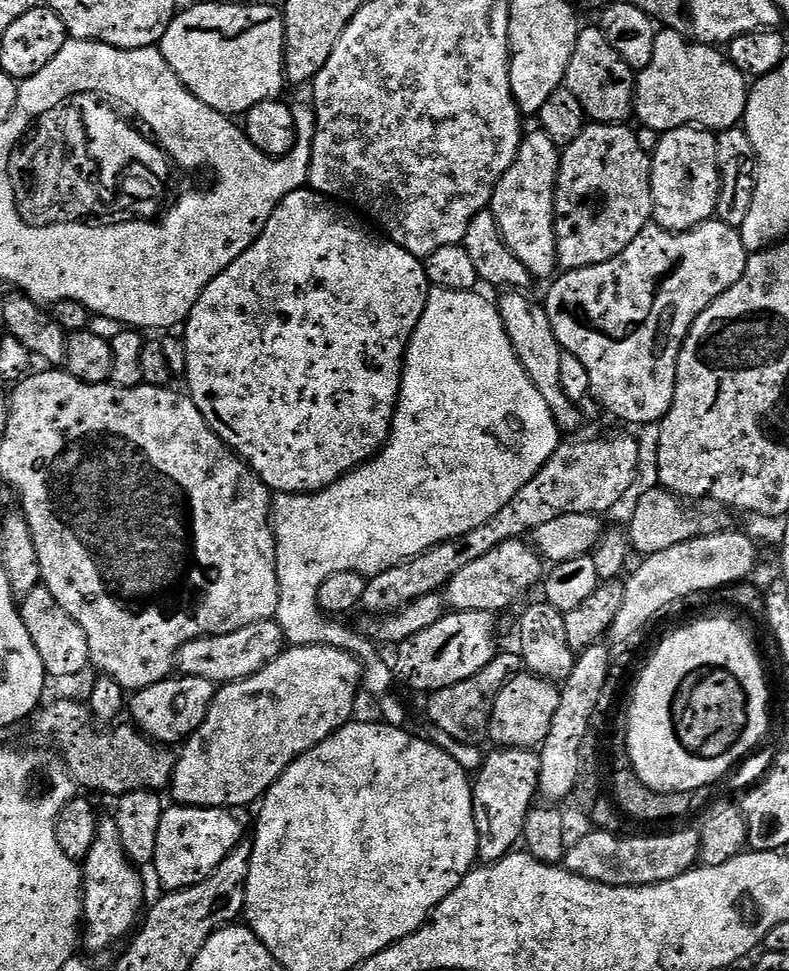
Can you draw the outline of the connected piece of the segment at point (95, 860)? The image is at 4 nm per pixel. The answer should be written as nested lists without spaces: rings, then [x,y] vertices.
[[[101,819],[94,846],[90,846],[90,854],[82,861],[84,877],[83,947],[88,947],[92,952],[104,952],[111,944],[118,943],[123,936],[128,938],[133,935],[146,908],[144,880],[136,872],[139,872],[137,865],[133,864],[122,850],[115,819]]]

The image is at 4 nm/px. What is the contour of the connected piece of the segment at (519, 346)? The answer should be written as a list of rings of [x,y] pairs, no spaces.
[[[508,290],[498,300],[500,317],[506,326],[506,334],[514,346],[514,354],[518,354],[518,362],[526,370],[530,382],[546,398],[546,406],[550,406],[550,414],[554,414],[556,425],[565,433],[572,434],[577,431],[580,424],[580,412],[577,401],[566,398],[562,390],[562,382],[558,378],[558,362],[562,351],[558,338],[554,338],[554,326],[550,326],[548,311],[538,299],[531,300],[529,293],[524,290]]]

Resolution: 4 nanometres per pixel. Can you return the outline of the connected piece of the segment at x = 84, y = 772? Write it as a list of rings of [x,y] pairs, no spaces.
[[[56,700],[46,708],[35,717],[36,732],[60,748],[56,749],[60,759],[81,789],[97,788],[111,798],[119,798],[138,790],[160,792],[171,785],[177,758],[171,747],[149,740],[139,728],[128,722],[117,723],[109,727],[112,728],[109,732],[100,732],[96,736],[97,725],[89,705],[84,702]]]

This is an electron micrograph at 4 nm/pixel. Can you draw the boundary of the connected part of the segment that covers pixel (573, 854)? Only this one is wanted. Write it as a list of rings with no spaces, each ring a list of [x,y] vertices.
[[[695,827],[664,832],[661,836],[615,836],[612,832],[587,832],[578,842],[567,845],[563,867],[590,882],[619,888],[641,888],[678,878],[697,867],[700,858],[700,833]]]

